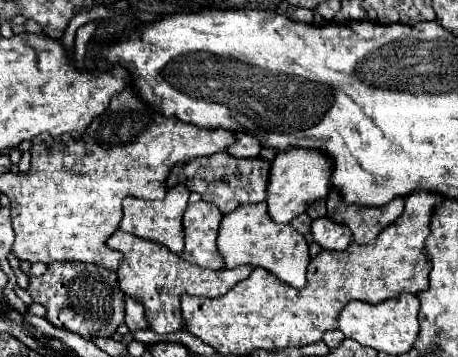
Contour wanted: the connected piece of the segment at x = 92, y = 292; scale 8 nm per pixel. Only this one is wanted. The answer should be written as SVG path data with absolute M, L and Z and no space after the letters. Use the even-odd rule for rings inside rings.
M77 261L49 265L45 275L31 279L27 293L47 309L47 319L53 321L53 325L83 333L85 339L91 339L91 335L109 337L125 319L125 295L117 289L117 275L99 265L81 265Z

